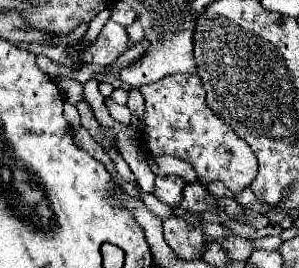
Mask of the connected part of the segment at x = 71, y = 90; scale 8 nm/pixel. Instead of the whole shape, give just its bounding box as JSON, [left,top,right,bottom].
[57,78,85,106]

